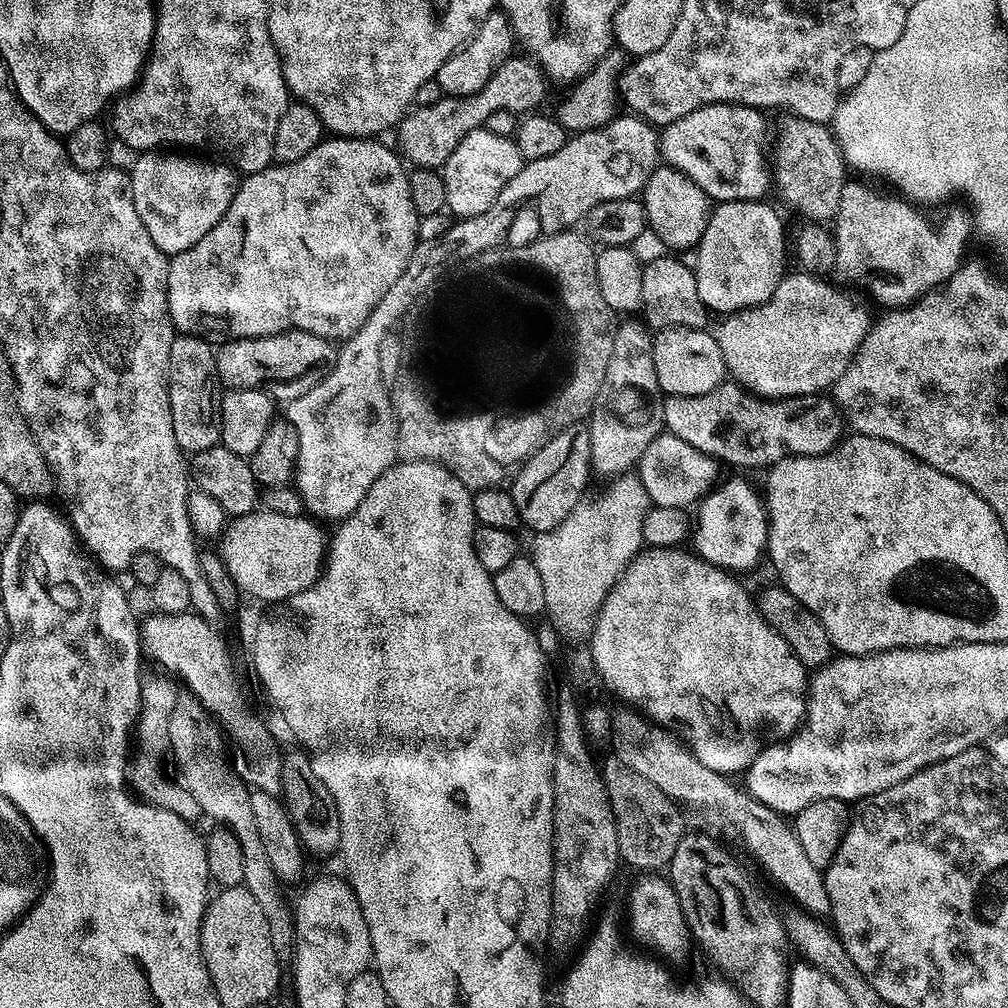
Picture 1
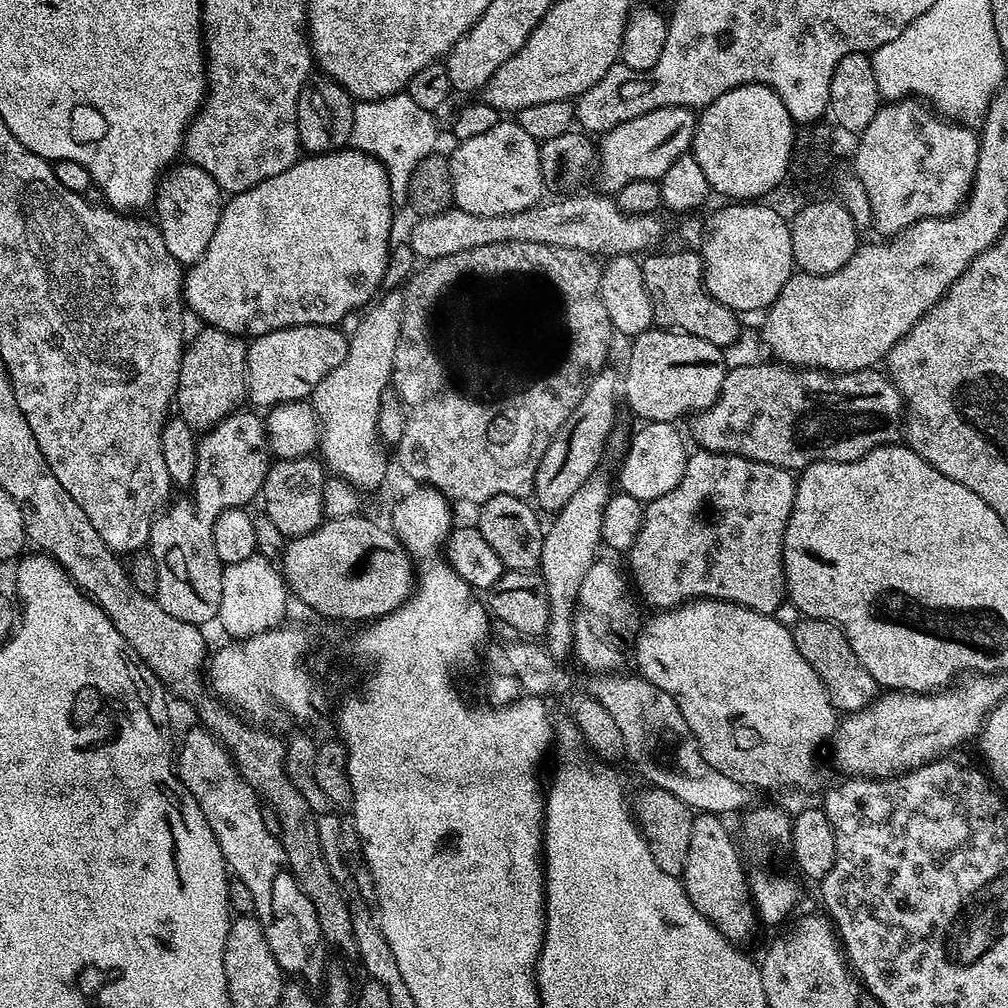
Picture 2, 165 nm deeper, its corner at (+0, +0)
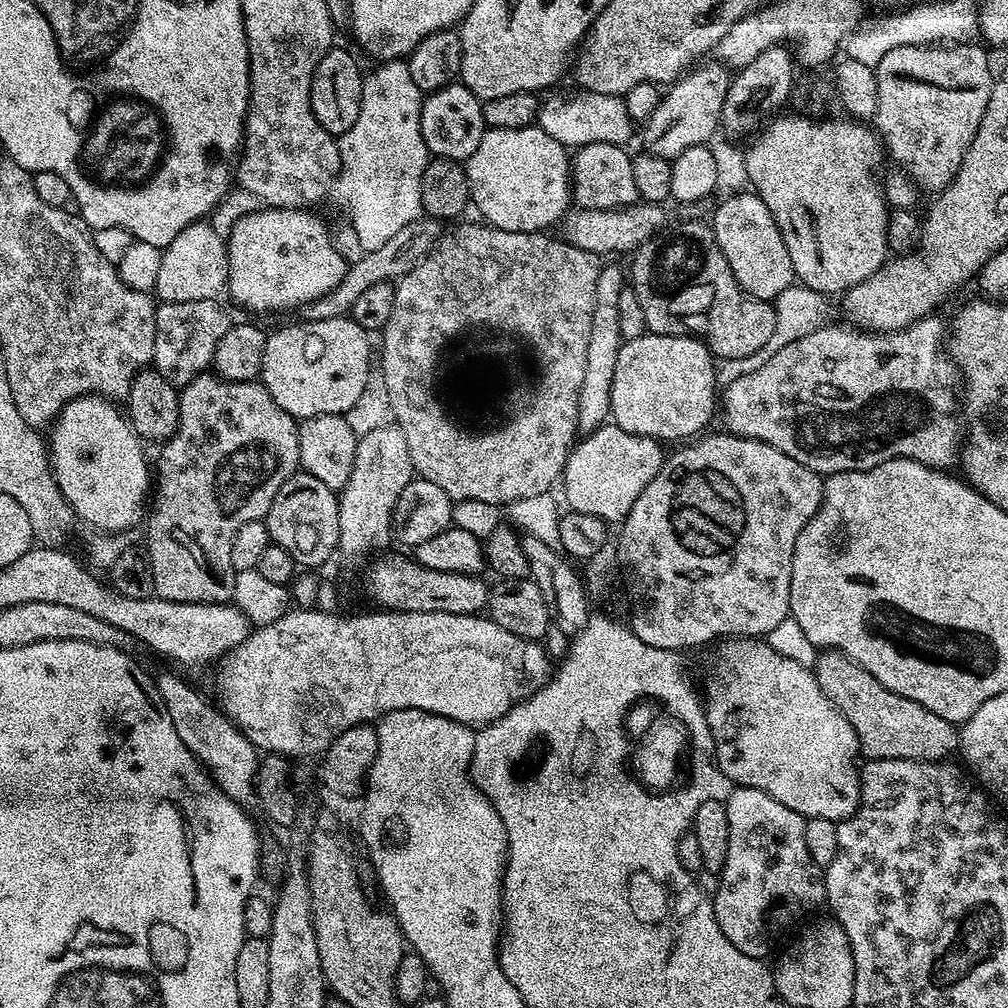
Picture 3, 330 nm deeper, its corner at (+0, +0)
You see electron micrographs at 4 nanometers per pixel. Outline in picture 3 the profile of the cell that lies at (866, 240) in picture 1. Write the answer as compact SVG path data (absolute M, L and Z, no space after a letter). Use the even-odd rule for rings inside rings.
M944 42L939 46L929 46L926 44L907 44L906 46L898 46L894 50L890 50L890 54L886 54L882 58L882 62L878 62L876 67L876 81L878 82L878 110L874 117L874 127L882 137L882 143L886 149L893 165L899 166L903 171L912 177L914 183L919 186L925 193L939 193L941 190L951 184L952 179L958 174L958 166L962 166L962 158L966 154L966 150L970 146L970 142L974 142L974 134L978 130L978 126L982 122L982 114L986 114L986 106L990 102L990 90L994 79L994 71L988 65L988 56L982 49L976 45L976 42Z

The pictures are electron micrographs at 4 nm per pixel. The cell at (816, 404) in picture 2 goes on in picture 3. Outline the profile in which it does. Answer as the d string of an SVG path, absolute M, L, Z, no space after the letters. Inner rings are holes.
M939 315L924 316L918 322L906 326L902 330L893 332L869 332L856 326L842 328L835 322L829 323L816 332L806 334L796 342L783 347L753 373L745 374L725 387L722 392L722 416L724 412L723 427L734 436L754 438L758 442L766 442L766 446L774 446L774 450L782 450L782 454L790 454L794 462L802 462L810 470L821 474L833 472L865 472L882 462L890 462L894 458L906 458L914 462L922 462L931 468L941 470L951 469L951 464L957 463L962 452L962 416L961 401L958 399L958 389L962 384L962 373L952 361L946 347L946 324L939 320Z

